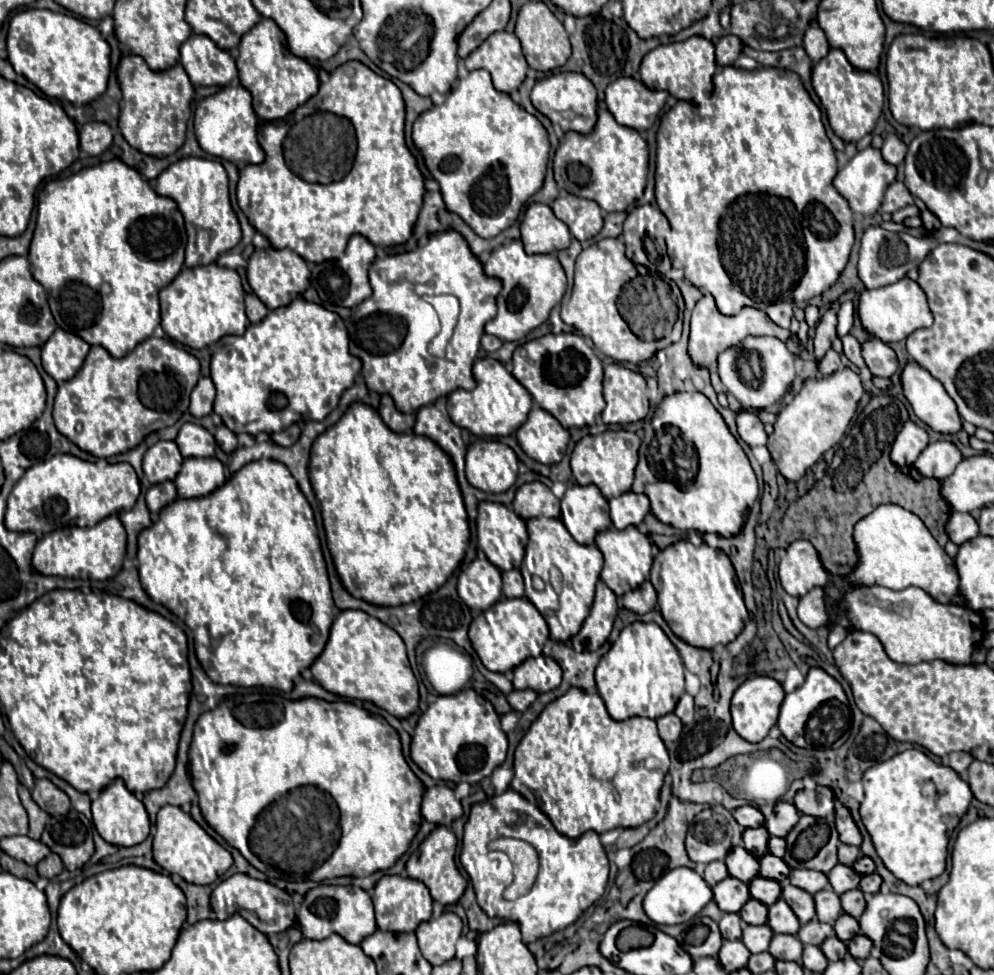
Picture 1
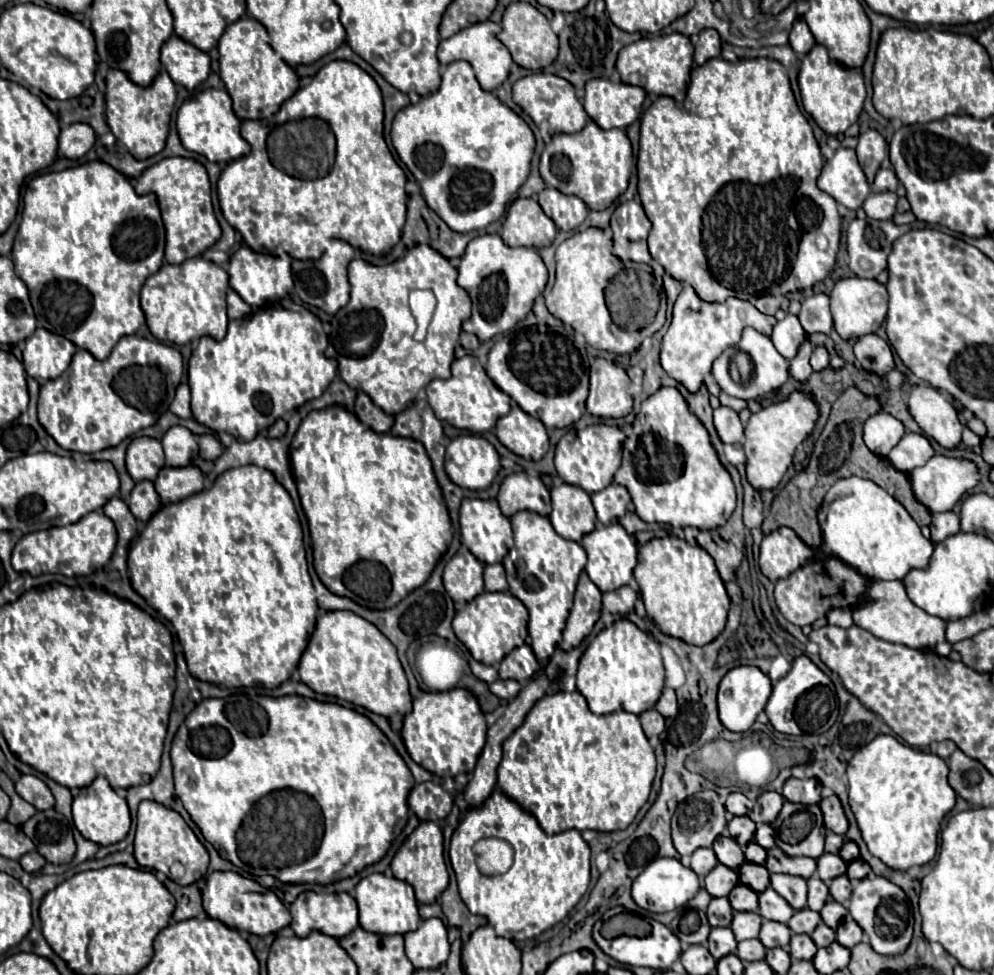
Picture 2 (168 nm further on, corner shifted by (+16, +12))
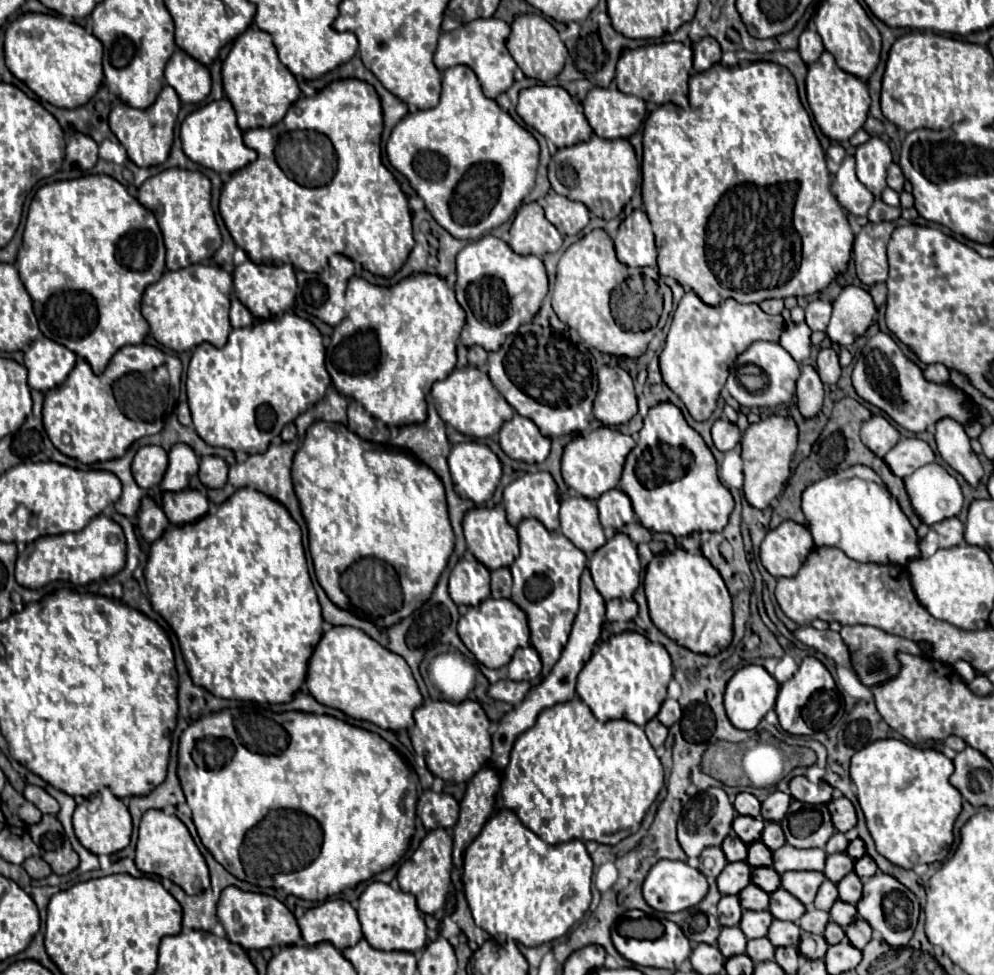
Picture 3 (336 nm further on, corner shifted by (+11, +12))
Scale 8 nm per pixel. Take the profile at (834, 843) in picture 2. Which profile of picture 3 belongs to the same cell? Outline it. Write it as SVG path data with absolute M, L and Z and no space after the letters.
M835 832L831 838L829 838L829 842L827 842L827 846L825 846L825 852L827 854L835 854L835 852L845 852L847 850L847 838L845 838L845 834L841 834L841 832Z

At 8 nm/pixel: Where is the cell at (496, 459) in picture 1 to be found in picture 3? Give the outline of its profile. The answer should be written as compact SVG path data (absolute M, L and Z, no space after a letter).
M479 442L455 444L449 454L449 470L455 492L475 504L491 500L501 480L499 458Z

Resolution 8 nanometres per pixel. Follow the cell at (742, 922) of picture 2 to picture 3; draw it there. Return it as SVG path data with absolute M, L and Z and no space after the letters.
M743 910L743 918L739 928L747 938L763 938L767 936L767 930L773 922L773 916L769 910L763 912L753 912L753 910Z

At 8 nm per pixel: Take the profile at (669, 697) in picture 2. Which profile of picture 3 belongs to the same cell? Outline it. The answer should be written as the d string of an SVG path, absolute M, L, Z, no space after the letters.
M667 698L667 700L663 702L663 706L661 706L661 710L659 710L657 718L659 718L659 722L661 722L661 724L665 724L667 728L669 728L669 726L673 726L673 724L681 718L679 702L675 702L675 700Z

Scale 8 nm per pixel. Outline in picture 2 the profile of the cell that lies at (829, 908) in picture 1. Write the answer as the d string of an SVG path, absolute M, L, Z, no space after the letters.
M814 874L808 880L808 908L820 912L822 906L828 902L830 894L828 894L828 886L818 878L818 874Z

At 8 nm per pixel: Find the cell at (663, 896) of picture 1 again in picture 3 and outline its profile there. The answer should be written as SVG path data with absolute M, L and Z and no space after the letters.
M659 860L649 870L649 874L643 882L645 902L659 912L681 912L685 908L699 904L705 898L705 894L707 894L707 878L697 868L691 868L687 862Z

